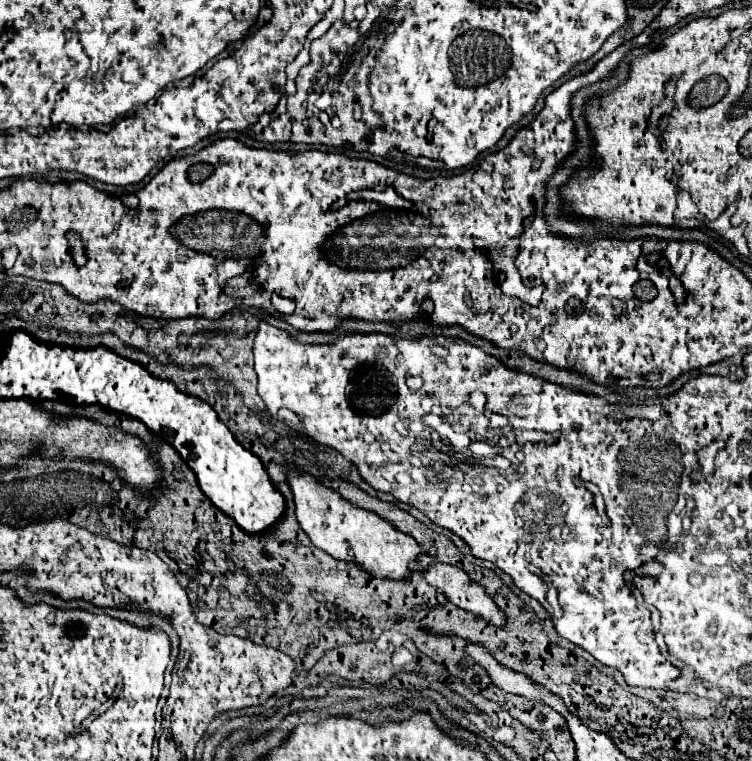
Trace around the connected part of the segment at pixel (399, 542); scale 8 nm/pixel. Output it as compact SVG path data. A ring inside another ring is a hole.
M288 467L286 477L294 495L298 523L308 533L308 537L316 547L324 549L336 559L360 563L364 565L366 571L378 577L388 577L388 579L408 577L410 571L408 563L420 555L420 545L412 535L402 533L390 521L382 519L374 511L366 511L354 505L352 501L344 499L338 491L328 489L314 475L304 473L302 469ZM348 549L352 549L352 555L348 555Z

